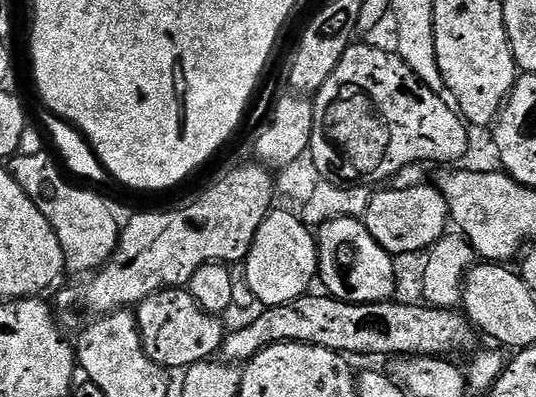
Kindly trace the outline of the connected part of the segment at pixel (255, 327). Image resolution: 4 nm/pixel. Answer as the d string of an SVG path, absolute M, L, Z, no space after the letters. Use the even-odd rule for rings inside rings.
M307 293L291 303L259 310L259 315L247 327L242 327L239 331L232 332L231 335L229 332L223 338L221 358L234 365L242 365L273 343L311 343L314 347L326 347L330 351L349 353L351 356L354 354L446 357L451 354L449 351L458 351L470 343L472 324L458 309L429 305L417 307L414 303L396 303L397 301L364 304L345 303L343 300L331 298L326 293L314 294Z

